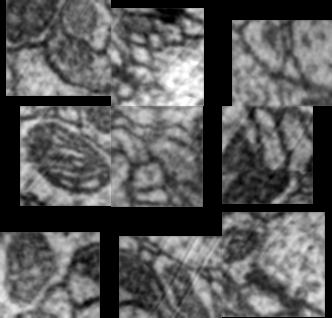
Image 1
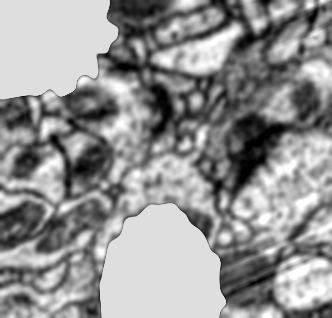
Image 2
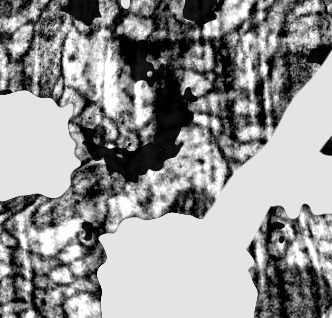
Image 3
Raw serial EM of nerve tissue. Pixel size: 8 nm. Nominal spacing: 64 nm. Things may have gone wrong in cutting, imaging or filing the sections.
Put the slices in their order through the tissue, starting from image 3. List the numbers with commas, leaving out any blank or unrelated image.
3, 2, 1

